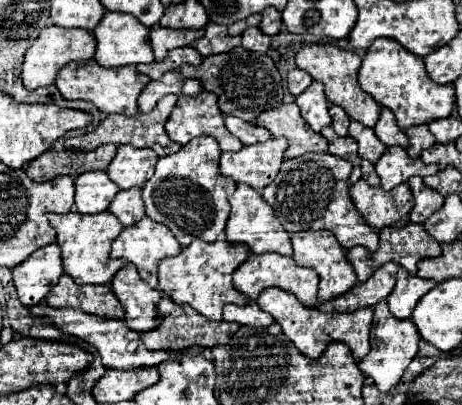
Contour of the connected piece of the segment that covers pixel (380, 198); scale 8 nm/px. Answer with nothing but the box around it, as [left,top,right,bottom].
[351,180,415,232]

